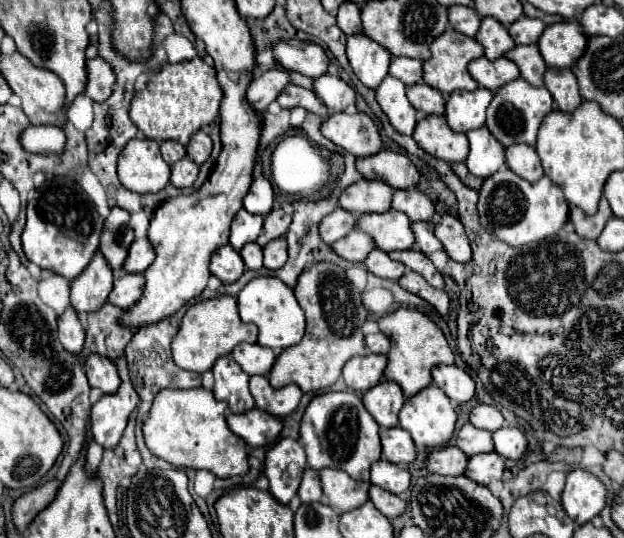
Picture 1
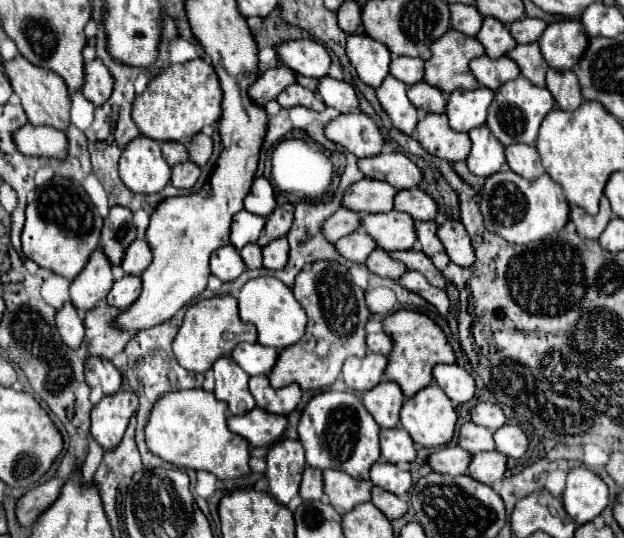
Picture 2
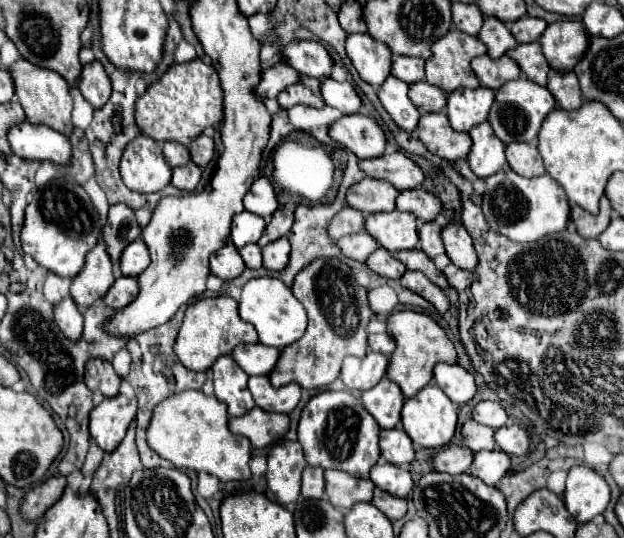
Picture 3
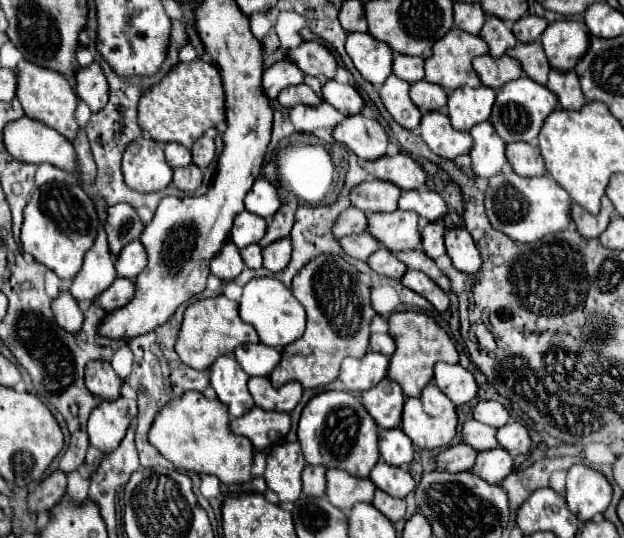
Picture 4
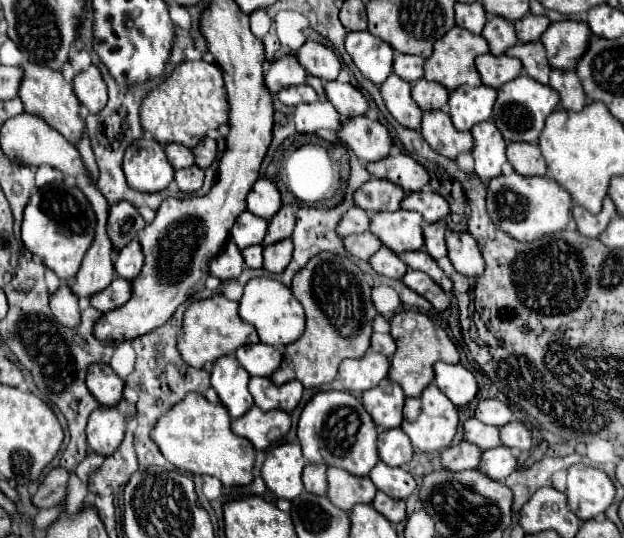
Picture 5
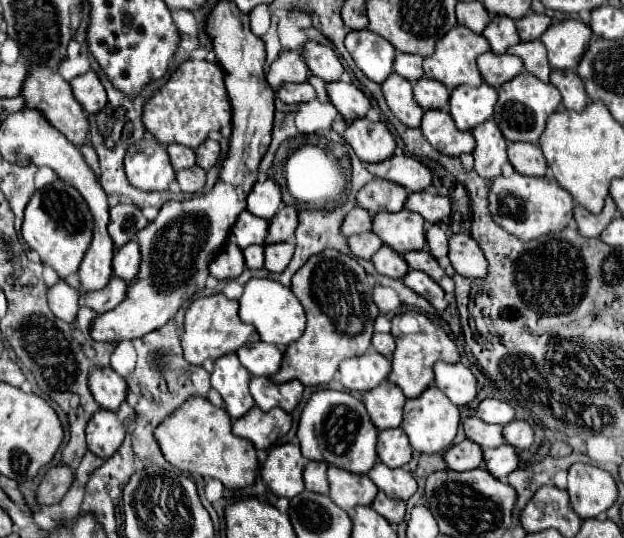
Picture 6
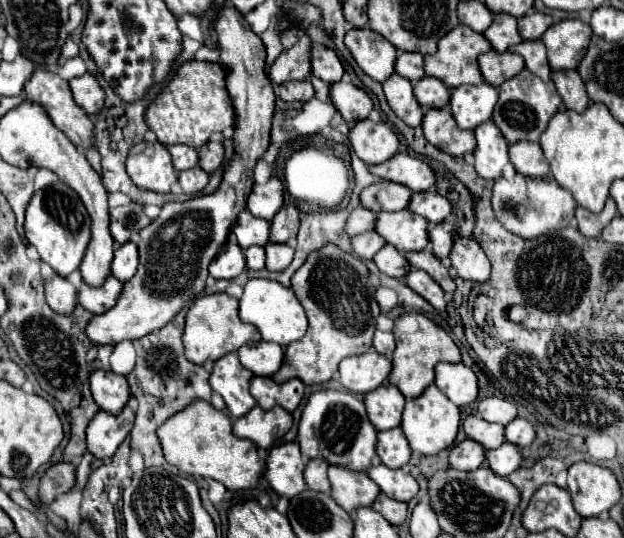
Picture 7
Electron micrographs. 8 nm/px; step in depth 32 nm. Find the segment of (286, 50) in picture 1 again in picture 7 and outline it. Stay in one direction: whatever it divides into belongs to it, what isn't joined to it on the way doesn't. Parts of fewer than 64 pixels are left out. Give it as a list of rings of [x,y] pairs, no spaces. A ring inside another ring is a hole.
[[[324,48],[318,52],[312,52],[312,74],[314,76],[322,78],[328,84],[336,84],[342,80],[344,72],[346,70],[344,70],[344,66],[334,50]]]

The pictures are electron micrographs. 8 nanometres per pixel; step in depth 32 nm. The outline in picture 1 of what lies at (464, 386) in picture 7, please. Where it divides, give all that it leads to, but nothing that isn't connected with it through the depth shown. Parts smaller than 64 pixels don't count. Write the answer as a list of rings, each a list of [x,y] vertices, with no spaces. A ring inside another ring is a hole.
[[[438,364],[432,368],[432,378],[434,382],[446,392],[446,396],[454,402],[454,404],[462,404],[468,402],[474,396],[474,380],[472,376],[458,368],[458,366],[444,366]]]

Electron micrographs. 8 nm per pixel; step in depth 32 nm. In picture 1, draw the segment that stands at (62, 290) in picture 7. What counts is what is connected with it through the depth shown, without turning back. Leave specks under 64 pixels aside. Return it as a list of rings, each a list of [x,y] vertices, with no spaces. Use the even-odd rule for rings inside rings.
[[[72,306],[64,314],[58,316],[58,334],[60,334],[60,342],[66,350],[80,352],[80,348],[84,344],[84,328]]]

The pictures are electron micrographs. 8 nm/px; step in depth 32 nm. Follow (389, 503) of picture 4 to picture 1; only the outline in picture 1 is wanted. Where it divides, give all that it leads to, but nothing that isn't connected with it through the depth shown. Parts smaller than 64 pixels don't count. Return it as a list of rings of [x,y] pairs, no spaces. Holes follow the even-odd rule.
[[[372,486],[372,488],[370,488],[370,502],[372,502],[388,520],[394,520],[394,518],[402,516],[404,510],[406,510],[404,498],[396,496],[396,494],[392,494],[392,492],[386,492],[386,490],[378,488],[378,486]]]

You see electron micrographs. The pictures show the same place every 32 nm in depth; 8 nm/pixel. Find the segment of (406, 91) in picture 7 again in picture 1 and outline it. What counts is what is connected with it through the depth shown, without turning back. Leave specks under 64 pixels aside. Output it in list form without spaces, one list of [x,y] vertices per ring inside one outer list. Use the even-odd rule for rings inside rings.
[[[386,76],[386,80],[380,84],[380,88],[376,88],[376,100],[378,100],[380,108],[384,110],[384,114],[388,116],[394,130],[398,130],[406,136],[414,132],[416,110],[408,102],[406,86],[400,80]]]

